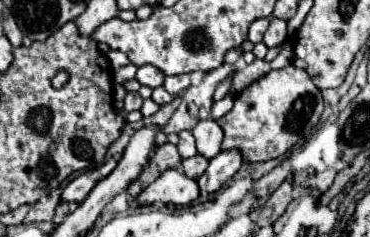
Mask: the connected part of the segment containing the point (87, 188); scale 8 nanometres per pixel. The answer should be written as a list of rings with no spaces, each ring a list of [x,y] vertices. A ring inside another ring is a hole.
[[[109,158],[109,160],[105,160],[101,166],[79,174],[77,178],[73,178],[73,180],[67,184],[67,188],[63,190],[61,198],[63,198],[65,202],[77,202],[77,204],[83,202],[83,200],[87,198],[87,194],[93,190],[93,186],[95,186],[99,180],[103,180],[105,176],[109,176],[115,166],[117,166],[117,160],[115,160],[115,158]]]

